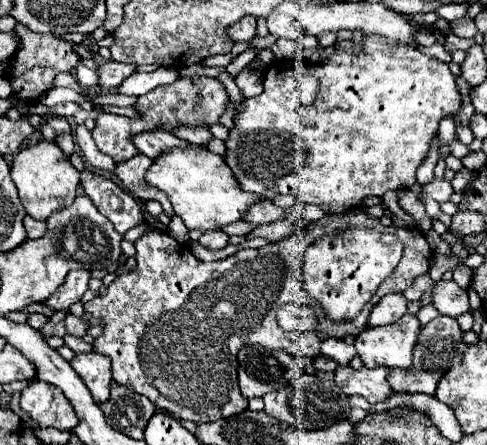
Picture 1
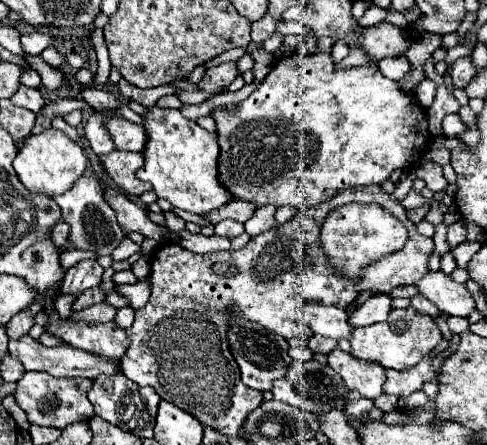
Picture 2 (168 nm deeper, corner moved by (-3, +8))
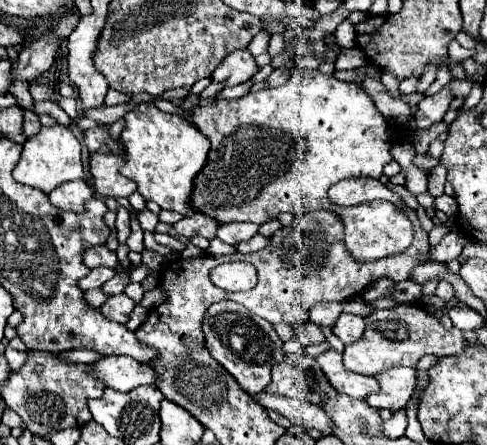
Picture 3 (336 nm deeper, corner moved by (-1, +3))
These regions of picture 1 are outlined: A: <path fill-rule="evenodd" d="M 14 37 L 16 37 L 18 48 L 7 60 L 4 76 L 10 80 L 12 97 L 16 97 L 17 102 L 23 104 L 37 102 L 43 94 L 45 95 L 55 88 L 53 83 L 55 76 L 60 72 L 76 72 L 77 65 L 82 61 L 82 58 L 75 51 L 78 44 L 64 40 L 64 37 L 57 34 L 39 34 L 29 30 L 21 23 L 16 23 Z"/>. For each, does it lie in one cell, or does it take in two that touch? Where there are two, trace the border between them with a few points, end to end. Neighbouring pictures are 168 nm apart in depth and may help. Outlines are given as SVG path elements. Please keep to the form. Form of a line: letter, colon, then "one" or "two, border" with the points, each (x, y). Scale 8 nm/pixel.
A: one

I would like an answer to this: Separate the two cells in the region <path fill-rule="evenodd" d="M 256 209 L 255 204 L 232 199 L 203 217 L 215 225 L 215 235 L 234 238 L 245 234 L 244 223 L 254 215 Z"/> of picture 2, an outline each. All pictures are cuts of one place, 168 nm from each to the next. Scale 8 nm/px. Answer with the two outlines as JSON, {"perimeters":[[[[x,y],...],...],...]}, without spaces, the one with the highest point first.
{"perimeters":[[[[232,199],[230,202],[227,202],[227,204],[224,204],[224,206],[220,206],[220,208],[204,214],[203,217],[213,225],[218,224],[218,222],[224,219],[245,223],[246,220],[254,215],[256,209],[255,204]]],[[[224,219],[218,224],[215,224],[215,235],[234,238],[241,234],[245,234],[245,226],[242,222],[237,222],[236,220]]]]}

